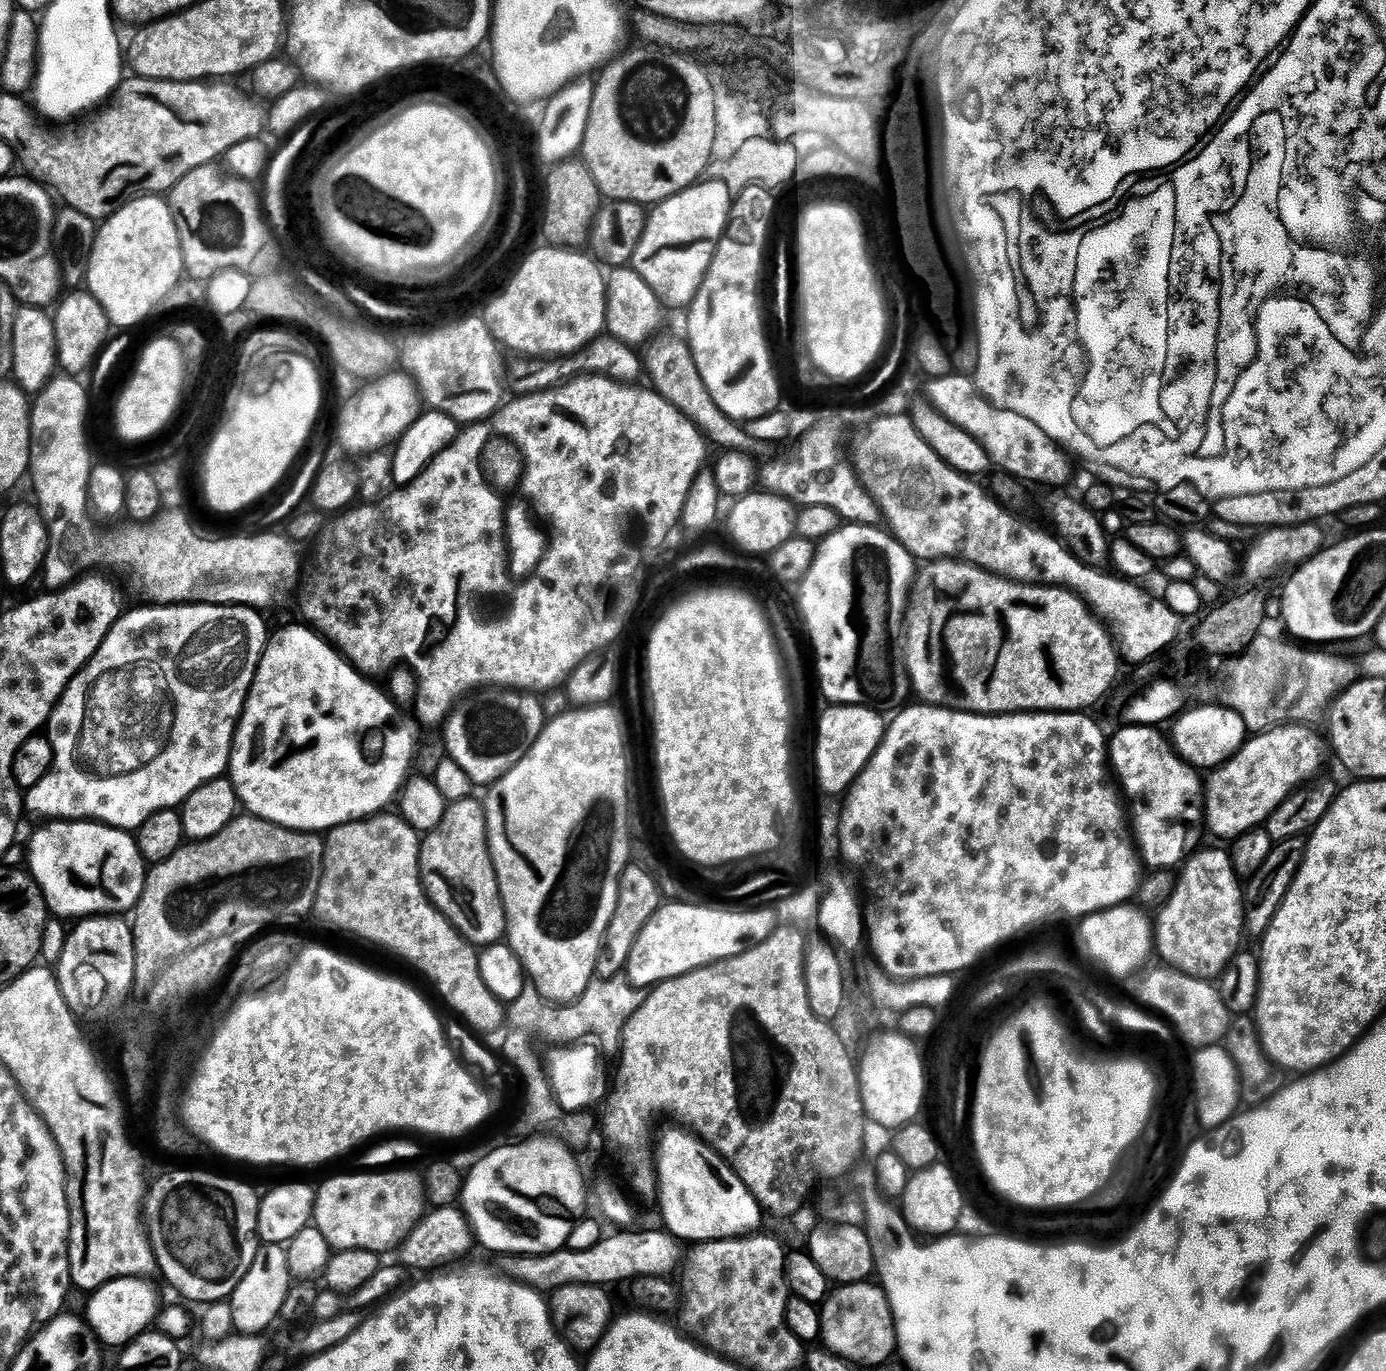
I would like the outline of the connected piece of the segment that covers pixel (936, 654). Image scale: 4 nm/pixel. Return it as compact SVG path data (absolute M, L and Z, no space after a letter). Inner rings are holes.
M960 558L937 560L923 565L922 571L915 577L910 592L910 607L906 618L932 618L932 704L945 708L954 708L966 712L985 714L1007 714L1009 712L1084 712L1092 710L1096 703L1107 694L1120 672L1122 657L1116 651L1116 641L1111 632L1102 623L1099 616L1091 611L1087 604L1066 588L1045 586L1043 584L1020 584L1016 580L1005 580L1003 576L970 564Z

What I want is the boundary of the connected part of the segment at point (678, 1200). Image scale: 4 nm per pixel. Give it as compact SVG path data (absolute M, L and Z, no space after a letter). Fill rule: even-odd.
M675 1130L664 1136L655 1149L656 1179L660 1212L664 1215L663 1227L680 1242L703 1242L705 1240L732 1240L735 1236L746 1236L757 1231L762 1217L758 1201L752 1197L748 1187L738 1178L738 1174L715 1150L698 1136L687 1130Z

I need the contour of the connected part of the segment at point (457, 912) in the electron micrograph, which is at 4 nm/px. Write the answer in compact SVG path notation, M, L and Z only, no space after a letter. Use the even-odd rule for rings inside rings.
M476 798L449 803L442 822L420 841L424 893L442 915L474 946L499 944L508 931L498 874L488 849L484 805Z

